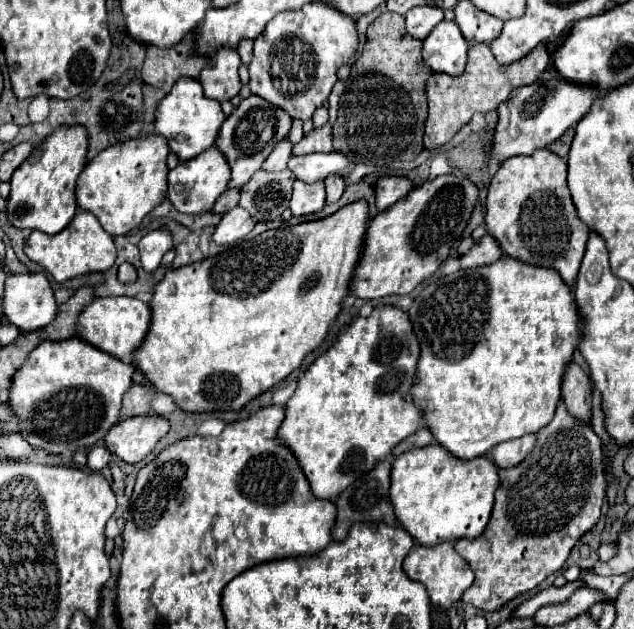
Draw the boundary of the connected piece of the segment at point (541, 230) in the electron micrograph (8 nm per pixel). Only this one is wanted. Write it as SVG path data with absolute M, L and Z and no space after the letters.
M548 149L506 159L490 181L484 223L506 255L530 265L552 267L570 287L574 285L590 229L576 215L566 185L566 159Z

